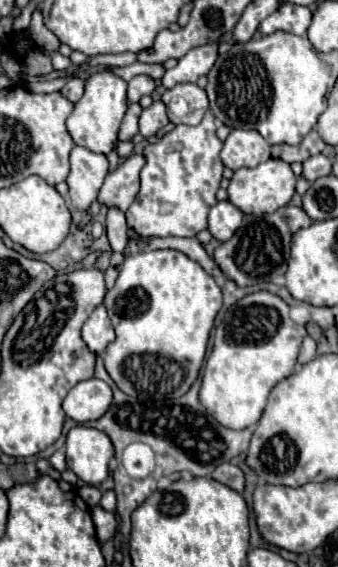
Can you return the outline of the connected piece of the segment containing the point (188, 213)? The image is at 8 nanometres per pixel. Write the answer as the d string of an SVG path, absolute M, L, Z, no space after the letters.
M210 110L198 126L180 124L164 134L160 142L148 144L144 148L146 166L140 172L140 192L126 212L128 226L142 238L194 238L204 230L208 210L216 204L216 190L222 180L224 166L218 158L220 150L222 140L216 136L216 124Z

